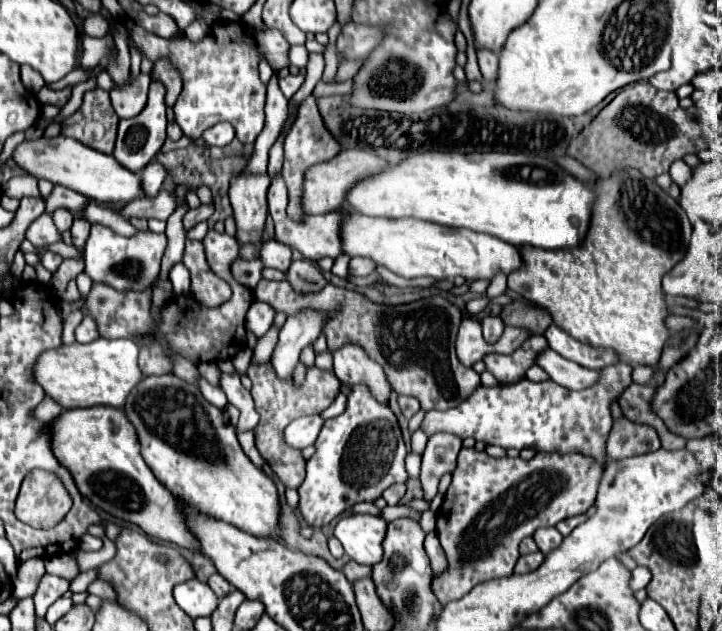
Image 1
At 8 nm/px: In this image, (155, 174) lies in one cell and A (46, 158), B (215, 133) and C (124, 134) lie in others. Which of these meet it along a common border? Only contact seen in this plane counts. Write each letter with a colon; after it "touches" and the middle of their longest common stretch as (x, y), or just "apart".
A: touches (141, 187)
B: apart
C: touches (144, 167)

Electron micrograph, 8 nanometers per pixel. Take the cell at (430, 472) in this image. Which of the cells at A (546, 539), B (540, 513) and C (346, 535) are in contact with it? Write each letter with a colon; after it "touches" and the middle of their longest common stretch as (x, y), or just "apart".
A: apart
B: touches (456, 460)
C: apart

